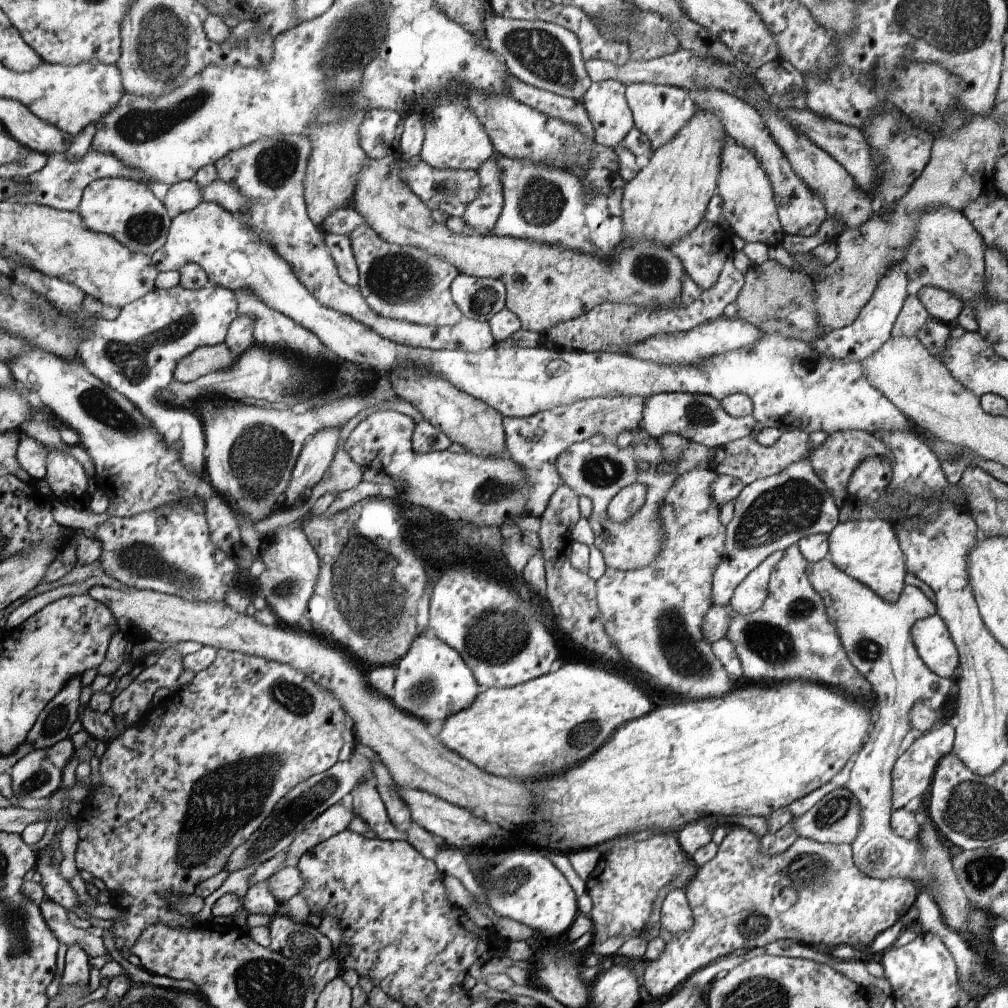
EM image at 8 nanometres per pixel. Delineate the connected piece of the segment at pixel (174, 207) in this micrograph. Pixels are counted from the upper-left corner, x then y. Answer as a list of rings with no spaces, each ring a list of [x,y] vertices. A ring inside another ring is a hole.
[[[194,179],[184,180],[166,187],[163,195],[164,205],[167,206],[167,212],[171,214],[172,219],[193,210],[203,202],[202,192]]]

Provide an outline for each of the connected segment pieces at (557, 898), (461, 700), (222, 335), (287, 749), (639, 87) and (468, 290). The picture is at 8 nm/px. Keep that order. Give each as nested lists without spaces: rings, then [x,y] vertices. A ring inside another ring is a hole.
[[[536,847],[523,851],[507,853],[500,864],[493,864],[490,878],[484,890],[488,905],[499,917],[510,918],[515,922],[536,930],[541,940],[551,940],[554,936],[562,938],[566,928],[574,924],[578,904],[576,894],[570,888],[562,871],[558,870],[546,856],[542,856]]]
[[[422,634],[410,651],[395,665],[394,696],[391,700],[422,721],[445,720],[456,712],[471,708],[478,699],[478,682],[470,666],[446,642]]]
[[[180,285],[168,290],[155,288],[148,292],[148,295],[123,307],[118,318],[110,320],[98,317],[78,346],[78,358],[87,371],[96,375],[100,381],[109,383],[112,389],[126,396],[148,420],[152,420],[160,436],[172,448],[180,450],[184,465],[196,472],[196,476],[206,477],[206,438],[203,422],[184,407],[166,402],[162,398],[162,392],[171,386],[172,380],[175,379],[175,369],[184,356],[191,355],[200,346],[225,343],[231,324],[238,318],[238,311],[235,292],[220,286],[209,285],[202,290],[188,290]]]
[[[218,649],[216,658],[209,668],[198,672],[192,682],[189,683],[186,690],[178,689],[173,691],[170,700],[167,700],[163,706],[158,708],[159,714],[152,720],[148,720],[150,726],[146,727],[146,722],[136,724],[133,727],[125,729],[123,735],[115,741],[103,747],[100,751],[100,784],[96,786],[92,806],[83,806],[82,812],[74,818],[78,827],[79,842],[75,854],[75,863],[79,871],[88,871],[92,876],[104,882],[106,889],[112,895],[116,890],[136,896],[136,912],[142,912],[144,904],[144,920],[136,920],[136,928],[110,928],[112,938],[116,940],[116,950],[122,954],[128,950],[131,951],[136,940],[143,935],[144,928],[149,928],[150,924],[166,924],[172,928],[190,928],[190,926],[202,923],[192,922],[192,916],[188,914],[178,914],[168,908],[168,896],[192,896],[195,894],[196,886],[201,882],[212,878],[228,866],[234,851],[246,843],[263,825],[264,820],[272,815],[280,800],[292,791],[292,788],[299,787],[304,780],[308,780],[322,772],[327,772],[335,767],[338,760],[338,752],[344,746],[344,728],[346,728],[346,710],[343,705],[336,700],[332,692],[324,690],[322,686],[306,676],[304,672],[298,672],[290,664],[280,664],[275,660],[264,660],[260,656],[248,656],[243,652],[234,652],[225,649]]]
[[[644,82],[632,84],[627,86],[626,98],[634,114],[635,129],[640,130],[650,140],[652,152],[668,144],[682,130],[682,126],[694,116],[697,109],[690,98],[689,90],[680,87],[644,84]]]
[[[459,274],[451,285],[451,296],[470,320],[489,322],[507,305],[507,290],[502,281]]]

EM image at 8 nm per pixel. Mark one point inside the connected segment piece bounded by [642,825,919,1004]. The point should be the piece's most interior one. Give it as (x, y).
(731, 897)

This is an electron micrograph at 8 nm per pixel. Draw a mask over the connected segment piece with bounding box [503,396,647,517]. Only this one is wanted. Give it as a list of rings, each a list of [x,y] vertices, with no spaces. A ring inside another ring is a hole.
[[[596,396],[596,398],[588,398],[588,400],[576,401],[574,404],[562,405],[552,408],[552,410],[541,411],[536,415],[524,418],[504,419],[503,430],[506,434],[508,443],[508,454],[512,460],[516,460],[516,464],[523,465],[528,470],[528,476],[531,477],[531,500],[527,503],[528,515],[532,517],[540,517],[546,510],[546,506],[550,501],[550,496],[556,492],[556,488],[563,484],[562,478],[559,476],[559,468],[557,460],[564,451],[567,451],[572,444],[589,441],[592,436],[604,436],[605,441],[615,442],[616,438],[622,432],[632,432],[637,440],[647,434],[640,430],[640,422],[643,420],[643,409],[646,399],[640,396],[614,396],[604,397]]]

